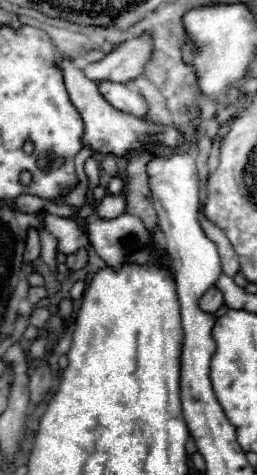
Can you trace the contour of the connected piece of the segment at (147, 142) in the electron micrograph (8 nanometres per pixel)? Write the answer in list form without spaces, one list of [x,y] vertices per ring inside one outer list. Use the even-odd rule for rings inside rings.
[[[58,56],[58,66],[62,68],[62,76],[64,76],[64,84],[68,90],[68,96],[74,104],[74,108],[80,112],[82,120],[84,120],[84,146],[92,148],[94,152],[112,152],[116,156],[128,156],[130,150],[142,150],[146,146],[154,146],[154,144],[164,144],[164,146],[178,146],[182,142],[182,134],[172,128],[172,126],[154,126],[142,118],[130,116],[122,110],[116,110],[114,106],[110,106],[102,94],[98,92],[96,82],[92,82],[90,78],[86,78],[86,74],[74,66],[74,62],[70,58]]]

